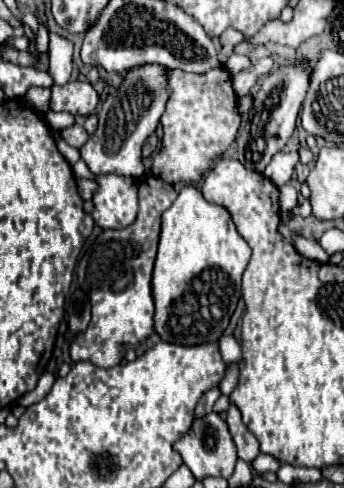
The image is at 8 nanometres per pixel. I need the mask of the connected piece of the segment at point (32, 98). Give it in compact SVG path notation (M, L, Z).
M33 86L29 88L29 92L25 94L25 98L37 106L39 110L47 112L49 110L49 100L51 100L51 88L39 88L39 86Z

